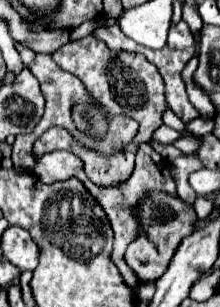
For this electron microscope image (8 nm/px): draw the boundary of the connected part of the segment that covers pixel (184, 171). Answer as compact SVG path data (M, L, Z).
M193 152L193 154L181 154L179 158L173 160L171 174L173 174L173 180L177 184L177 194L181 194L183 202L189 202L189 204L195 202L197 196L195 196L193 188L189 186L189 174L197 172L201 168L203 168L203 164L201 164L197 152Z

